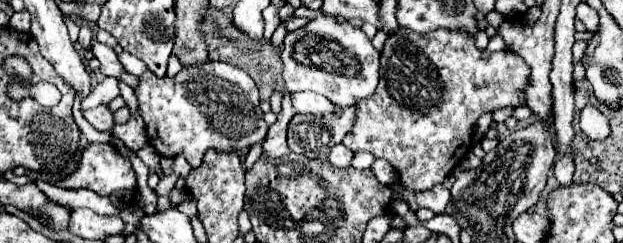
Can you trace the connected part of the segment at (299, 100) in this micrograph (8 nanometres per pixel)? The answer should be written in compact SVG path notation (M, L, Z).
M311 91L294 94L292 104L300 114L312 114L312 116L324 116L324 114L334 112L334 108L336 108L332 102L328 102L328 98Z

